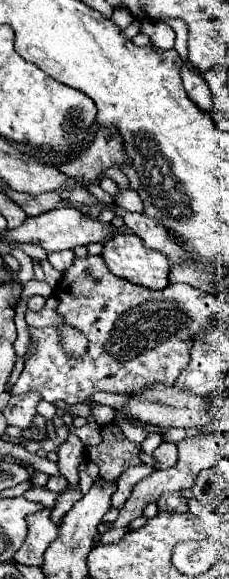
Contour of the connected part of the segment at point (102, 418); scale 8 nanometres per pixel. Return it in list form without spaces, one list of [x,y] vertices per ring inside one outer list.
[[[87,400],[89,404],[91,404],[91,414],[93,414],[93,418],[95,418],[95,422],[97,424],[101,424],[101,426],[105,426],[105,424],[111,424],[113,420],[115,420],[115,408],[111,408],[111,406],[101,406],[101,404],[97,404],[97,406],[93,406],[93,400]]]

